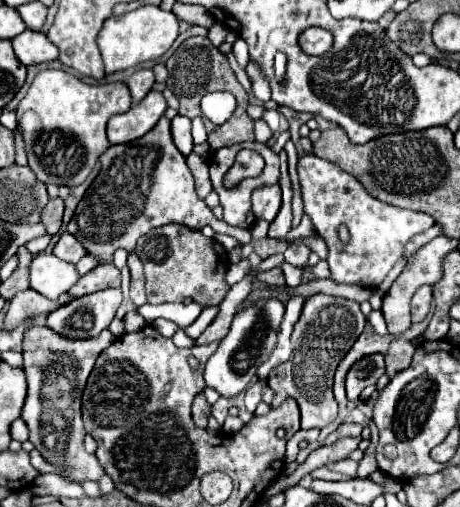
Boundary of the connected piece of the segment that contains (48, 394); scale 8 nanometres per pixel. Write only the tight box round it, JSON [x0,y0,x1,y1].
[22,321,116,481]

